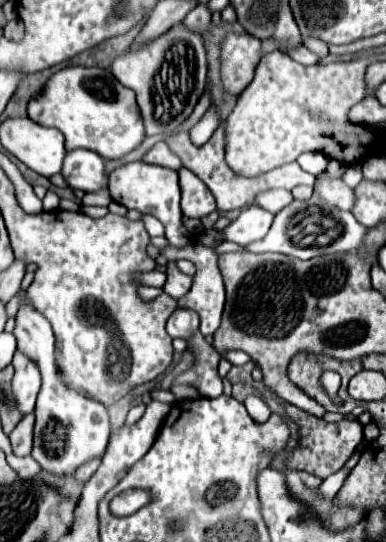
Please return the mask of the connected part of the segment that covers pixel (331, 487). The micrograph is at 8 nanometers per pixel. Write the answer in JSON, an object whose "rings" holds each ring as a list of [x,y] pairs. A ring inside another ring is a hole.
{"rings":[[[339,469],[337,473],[333,473],[331,477],[327,477],[323,483],[321,483],[321,487],[319,487],[319,491],[321,491],[321,495],[323,497],[333,497],[333,495],[337,495],[337,491],[343,487],[343,483],[345,483],[345,479],[347,479],[347,475],[349,475],[351,471],[349,469]]]}

